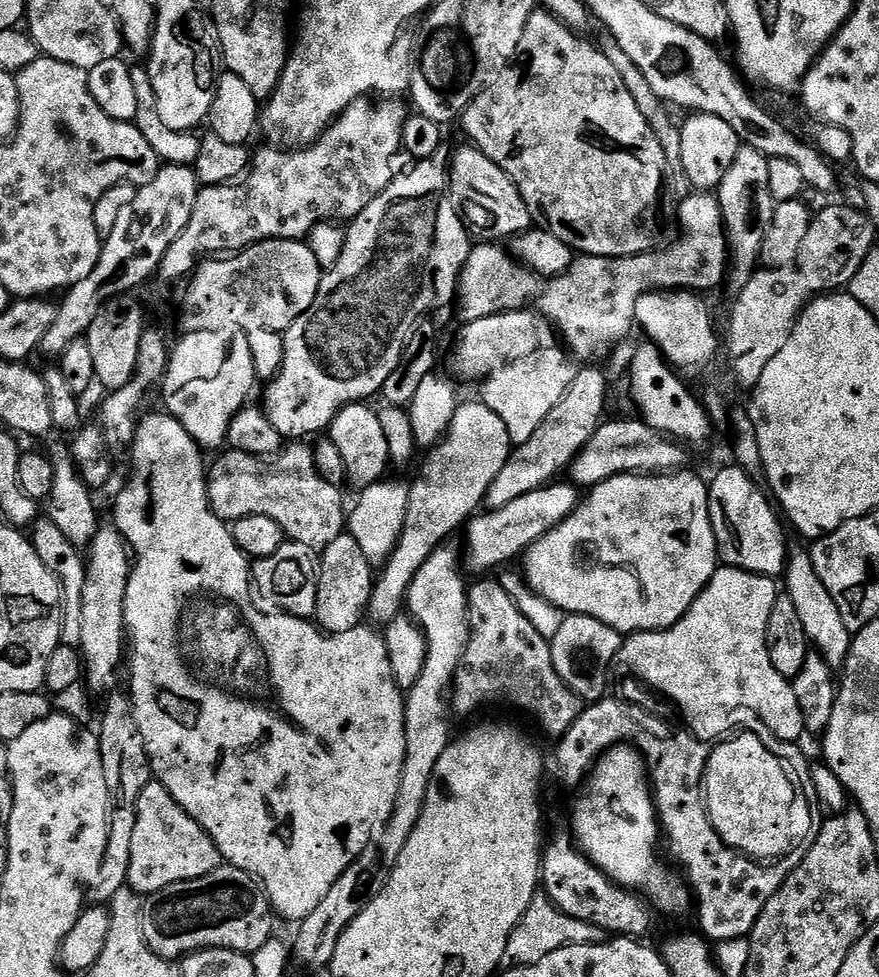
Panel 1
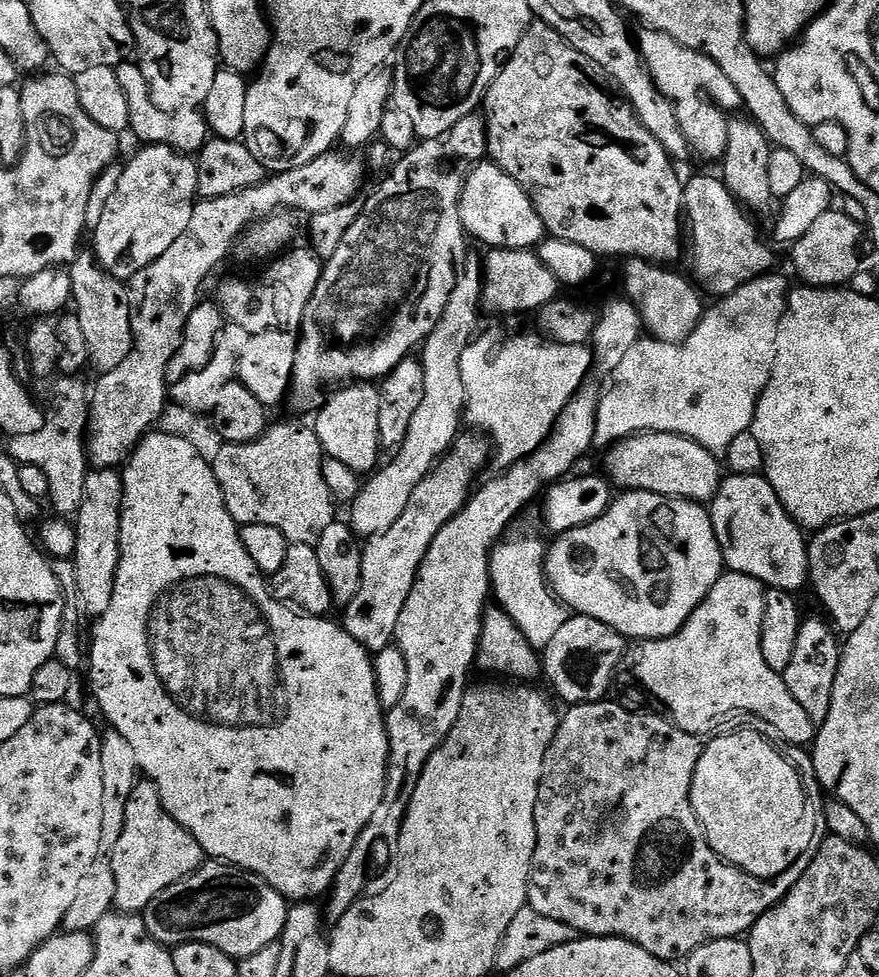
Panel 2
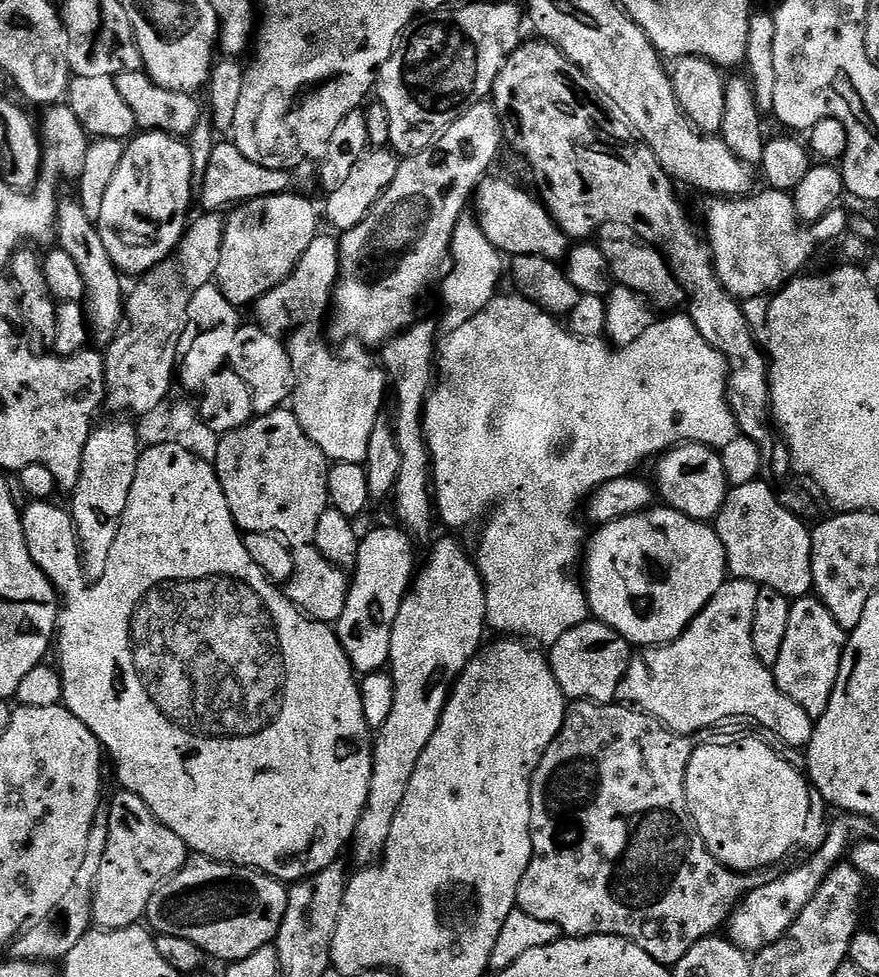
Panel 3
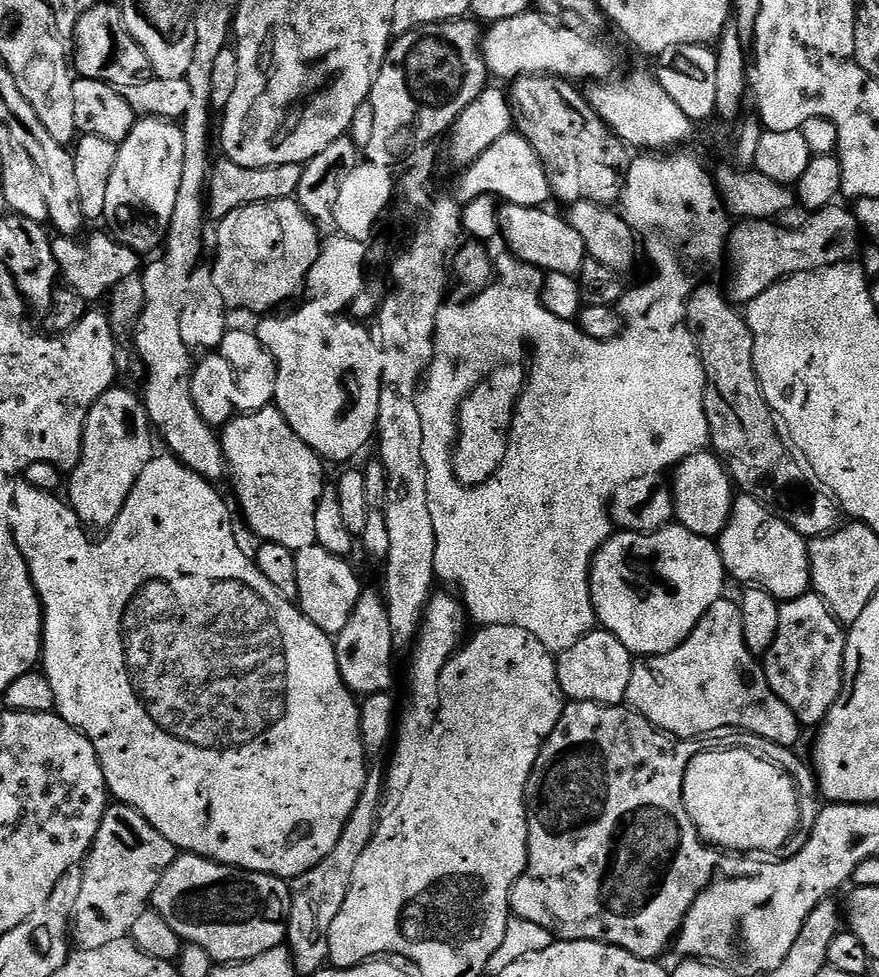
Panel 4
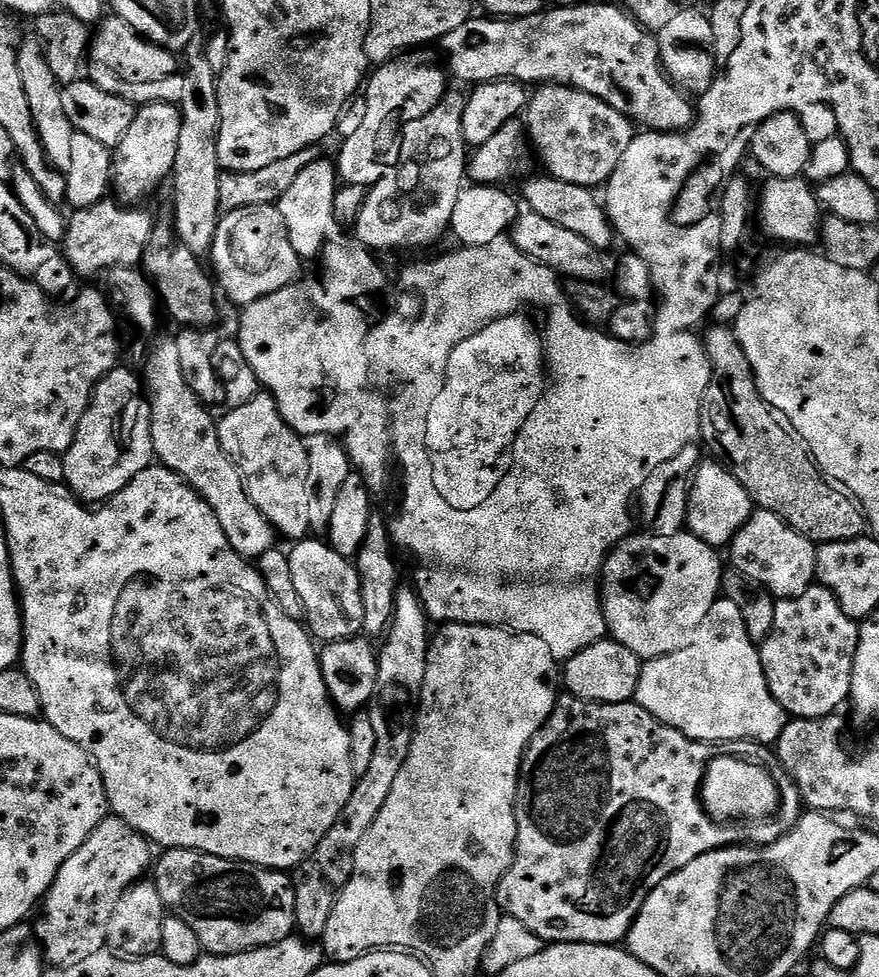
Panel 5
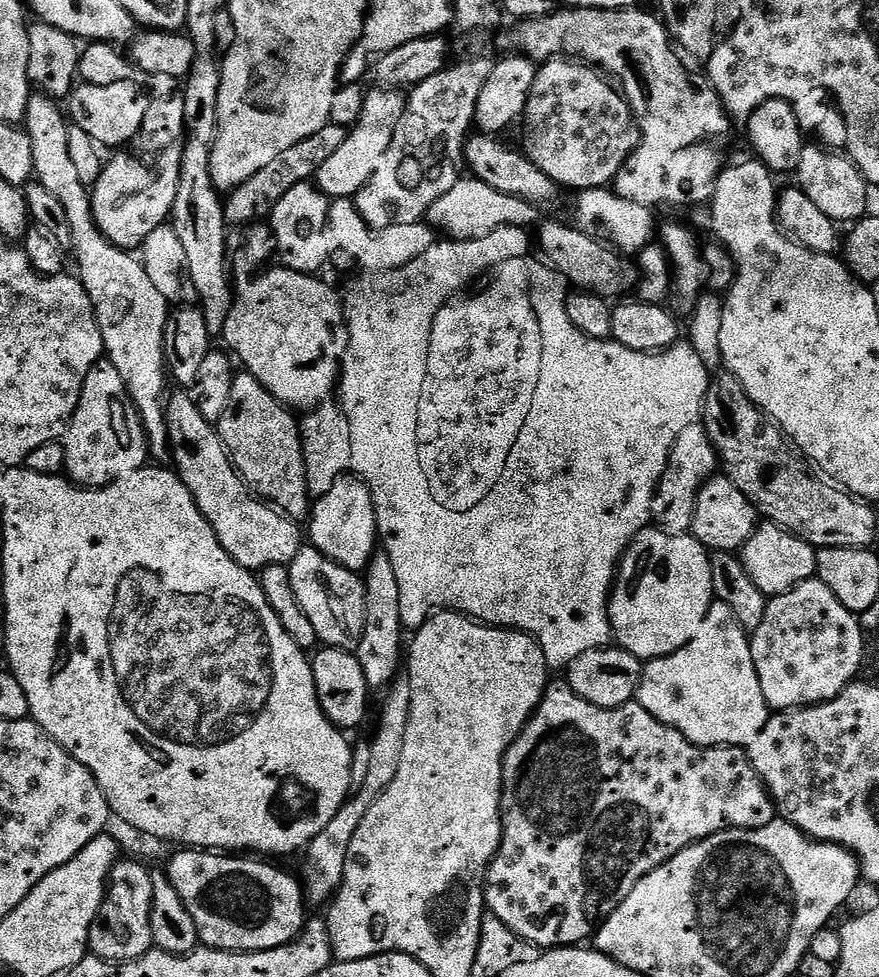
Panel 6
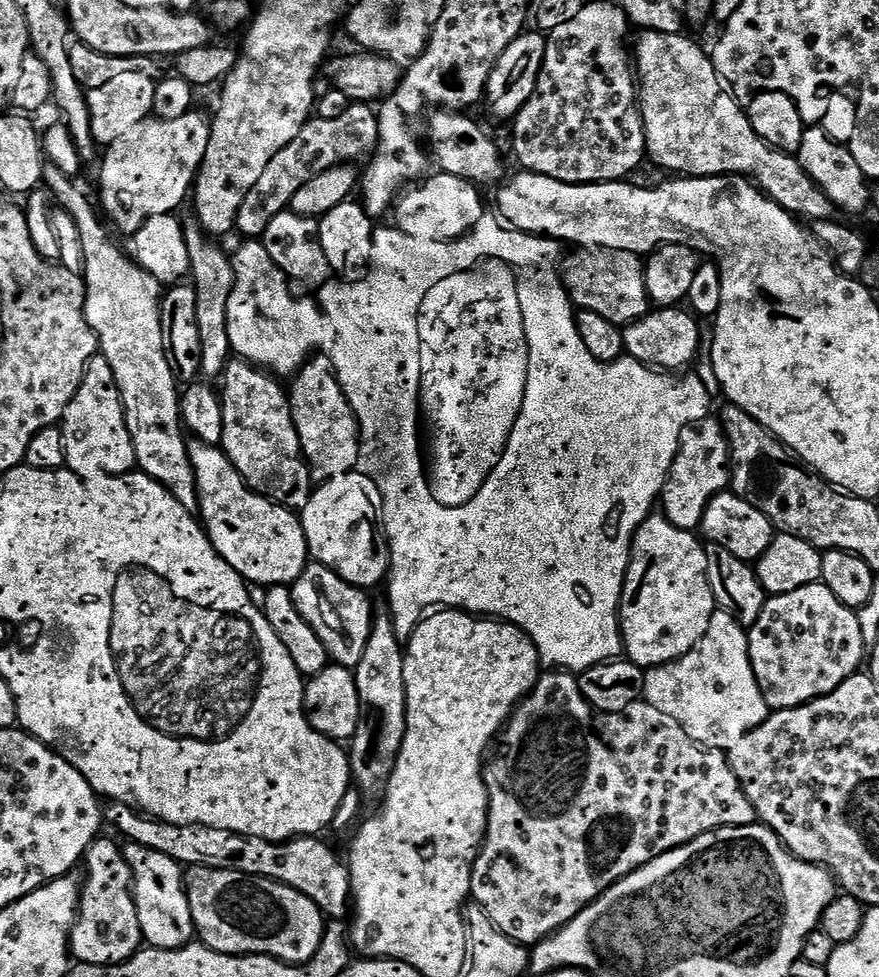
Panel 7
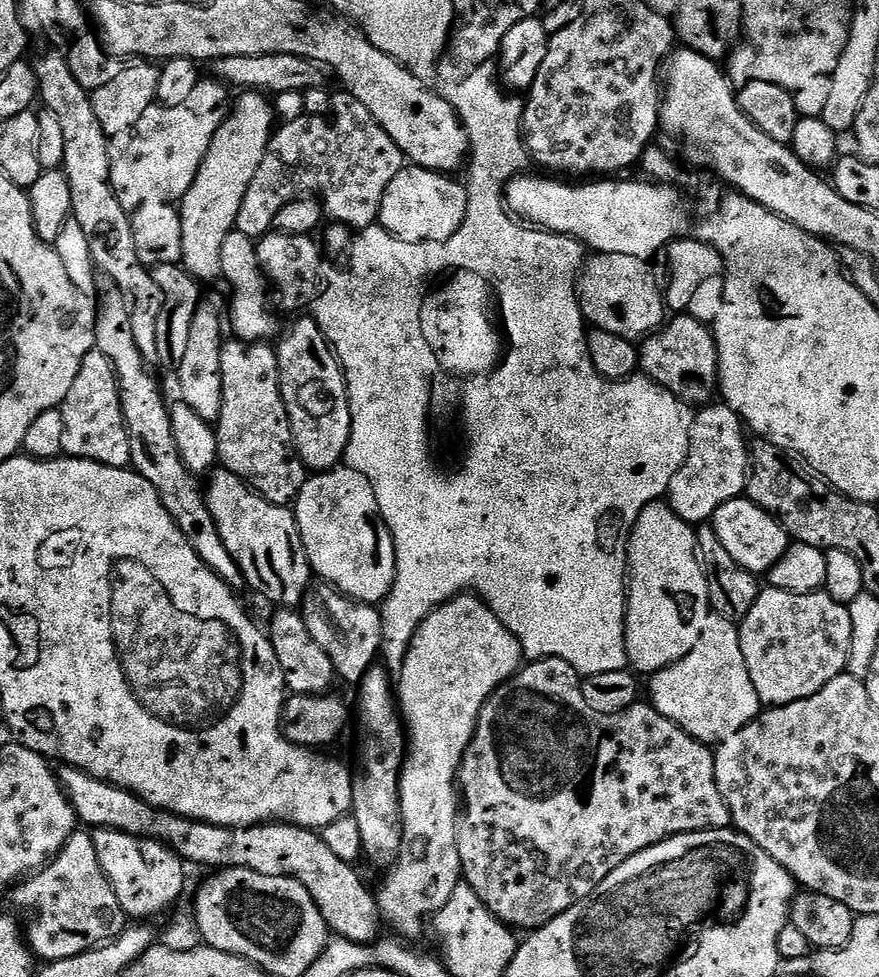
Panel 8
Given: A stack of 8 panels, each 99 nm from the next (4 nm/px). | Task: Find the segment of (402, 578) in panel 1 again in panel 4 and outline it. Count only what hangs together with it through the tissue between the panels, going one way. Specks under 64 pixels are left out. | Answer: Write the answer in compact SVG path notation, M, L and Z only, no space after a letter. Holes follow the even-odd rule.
M361 591L360 600L354 606L354 614L350 614L350 622L346 622L346 630L334 637L334 643L342 682L346 682L353 694L365 698L376 692L387 693L391 689L394 649L388 605L379 591Z

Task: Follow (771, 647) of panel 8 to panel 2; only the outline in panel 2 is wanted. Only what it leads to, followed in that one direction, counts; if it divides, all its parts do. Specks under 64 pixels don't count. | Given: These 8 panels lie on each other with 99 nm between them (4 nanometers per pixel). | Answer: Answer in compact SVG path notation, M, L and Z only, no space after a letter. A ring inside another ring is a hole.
M801 619L798 642L790 658L790 666L786 666L782 674L784 685L788 687L790 694L794 694L798 706L806 710L810 722L816 725L826 722L826 714L830 714L830 698L834 698L834 678L838 678L838 662L842 647L841 641L836 641L835 635L837 636L837 633L827 619Z

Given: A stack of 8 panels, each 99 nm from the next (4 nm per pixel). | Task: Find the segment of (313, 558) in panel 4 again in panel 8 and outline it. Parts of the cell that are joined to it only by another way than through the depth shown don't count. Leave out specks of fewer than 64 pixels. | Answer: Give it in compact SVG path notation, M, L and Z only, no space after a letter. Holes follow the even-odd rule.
M316 582L309 587L302 605L302 615L306 626L310 626L310 634L326 654L330 654L330 662L334 666L337 677L352 686L359 685L363 678L377 663L380 656L380 643L382 642L382 618L379 611L371 604L362 604L358 600L351 600L349 596L343 596L330 584Z

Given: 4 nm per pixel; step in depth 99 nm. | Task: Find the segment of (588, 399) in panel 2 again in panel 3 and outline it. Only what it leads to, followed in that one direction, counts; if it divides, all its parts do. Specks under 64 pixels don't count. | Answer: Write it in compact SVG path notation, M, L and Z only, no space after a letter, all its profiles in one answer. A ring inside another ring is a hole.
M448 534L433 546L424 569L415 573L398 618L394 618L388 659L394 688L393 710L374 736L370 794L350 845L360 866L371 865L383 853L390 826L394 826L394 814L398 814L398 806L406 798L406 786L414 778L414 766L418 766L426 742L438 730L452 687L486 640L484 583L469 549L467 552L452 536L455 535Z

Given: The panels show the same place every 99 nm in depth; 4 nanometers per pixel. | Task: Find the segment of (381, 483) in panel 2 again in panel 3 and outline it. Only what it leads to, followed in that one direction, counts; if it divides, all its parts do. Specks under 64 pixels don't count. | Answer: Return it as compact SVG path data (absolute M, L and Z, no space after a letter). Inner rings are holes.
M468 212L461 213L452 234L448 263L438 284L443 312L440 326L445 333L453 332L468 322L497 295L496 284L503 270L504 273L506 270L506 264L503 264L502 260L504 260L503 255L486 238L477 217L471 213L468 215Z

